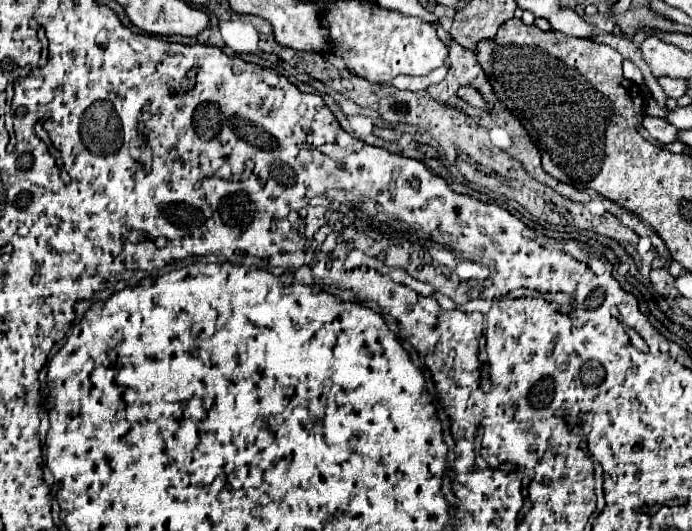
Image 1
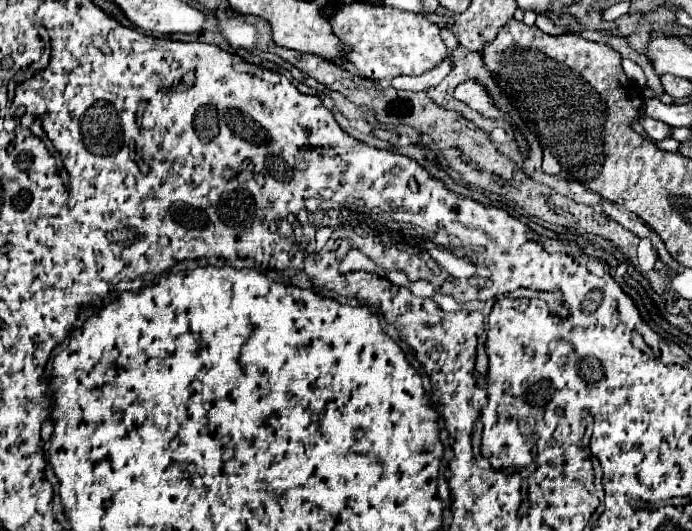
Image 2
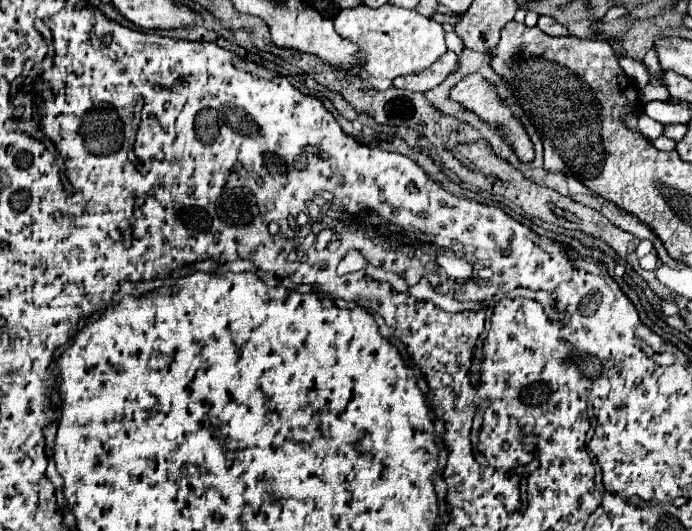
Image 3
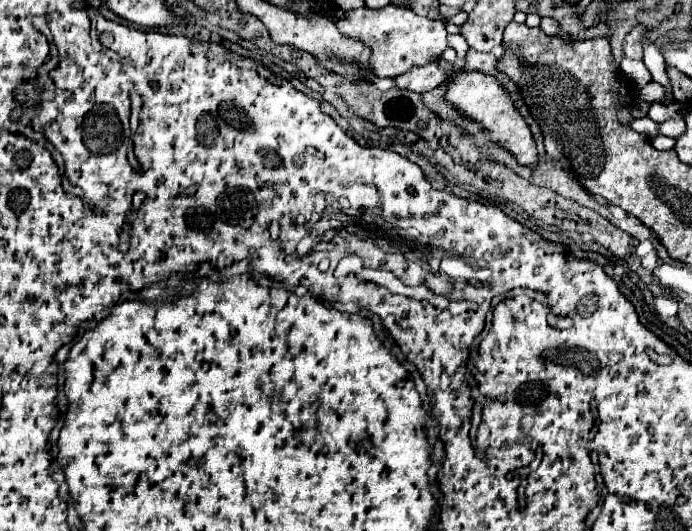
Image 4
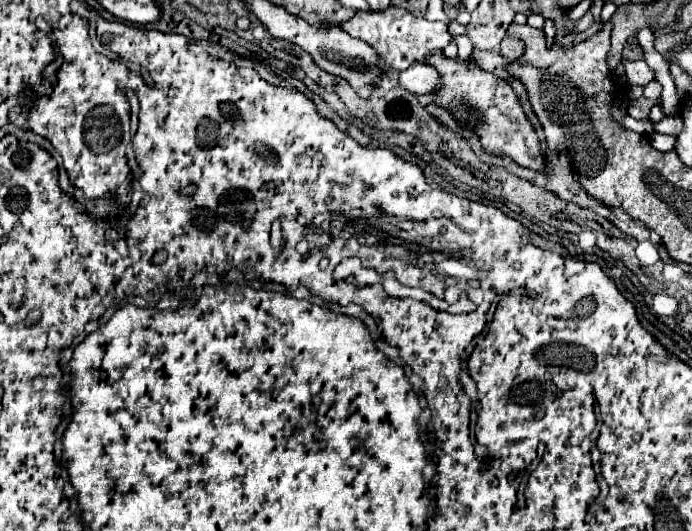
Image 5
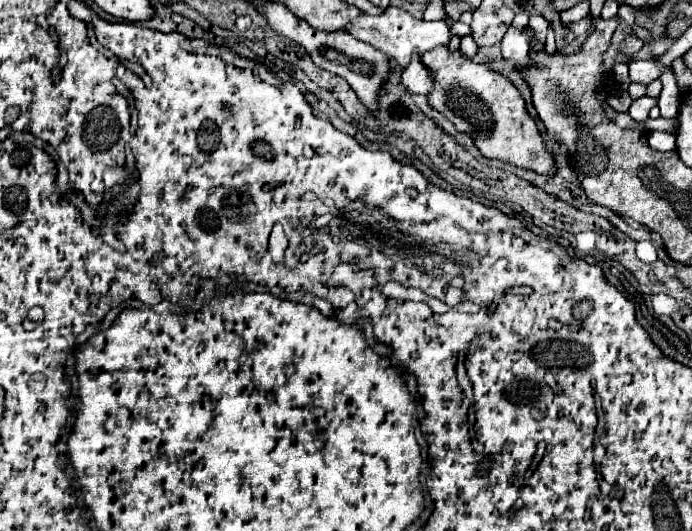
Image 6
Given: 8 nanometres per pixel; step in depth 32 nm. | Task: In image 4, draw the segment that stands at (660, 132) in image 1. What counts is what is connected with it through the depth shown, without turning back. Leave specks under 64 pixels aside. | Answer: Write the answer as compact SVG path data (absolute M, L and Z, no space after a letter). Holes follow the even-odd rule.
M646 116L646 118L638 118L638 120L630 120L628 126L630 126L632 130L636 130L638 134L646 136L646 138L658 136L658 124L656 124L654 120L650 120L648 116Z

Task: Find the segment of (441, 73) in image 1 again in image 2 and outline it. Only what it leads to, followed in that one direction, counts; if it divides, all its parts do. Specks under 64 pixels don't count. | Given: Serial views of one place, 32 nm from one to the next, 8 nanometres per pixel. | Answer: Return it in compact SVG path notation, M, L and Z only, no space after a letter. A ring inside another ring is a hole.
M452 54L446 56L444 62L440 62L438 66L434 66L430 72L424 72L420 76L400 76L392 80L392 86L396 90L428 90L432 86L438 86L448 72L452 72Z

